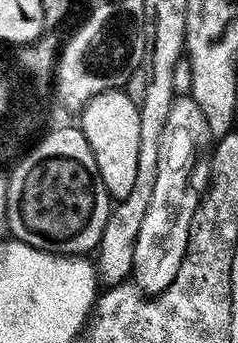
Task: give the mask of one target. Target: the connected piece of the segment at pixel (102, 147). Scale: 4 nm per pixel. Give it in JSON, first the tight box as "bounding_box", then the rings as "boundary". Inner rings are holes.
{"bounding_box":[81,89,141,201],"boundary":[[[116,89],[93,96],[81,112],[81,130],[93,149],[97,173],[107,194],[115,201],[129,197],[129,192],[137,181],[137,153],[141,153],[139,109],[140,107],[133,105],[123,89]]]}

